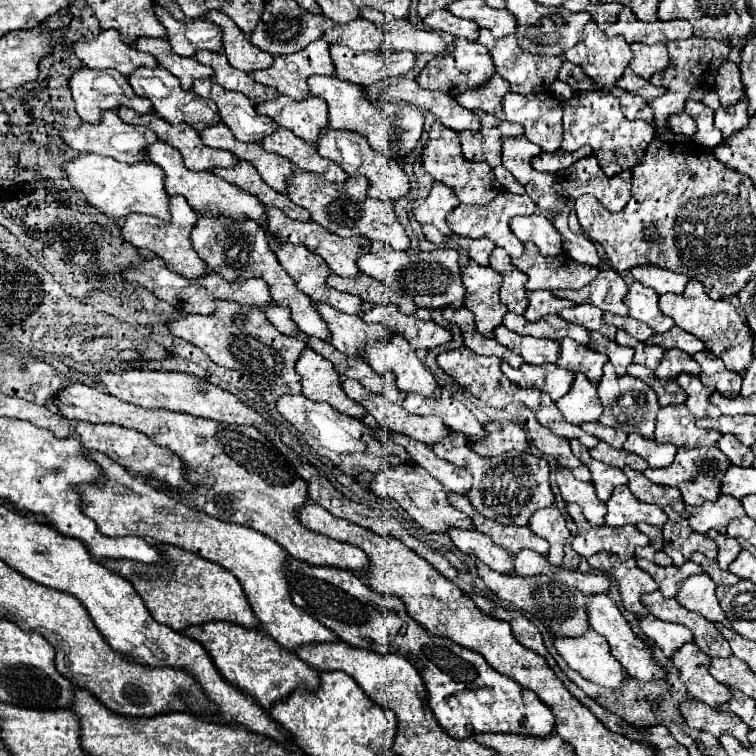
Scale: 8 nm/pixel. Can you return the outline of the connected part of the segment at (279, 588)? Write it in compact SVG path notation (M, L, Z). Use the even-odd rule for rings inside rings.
M99 452L91 454L95 454L95 462L99 462L103 470L107 470L107 478L103 478L99 486L83 486L83 502L87 502L87 506L83 504L83 510L89 518L97 522L103 534L141 536L153 542L173 544L211 562L221 564L225 570L233 572L233 576L241 582L261 628L285 650L297 652L297 648L307 644L339 640L339 636L335 636L327 626L315 620L307 610L299 610L299 606L293 604L287 580L289 554L285 552L283 546L279 546L275 540L263 536L257 530L213 518L173 498L169 492L153 488L145 480L131 476L117 462L111 462L111 458L107 458L105 454Z

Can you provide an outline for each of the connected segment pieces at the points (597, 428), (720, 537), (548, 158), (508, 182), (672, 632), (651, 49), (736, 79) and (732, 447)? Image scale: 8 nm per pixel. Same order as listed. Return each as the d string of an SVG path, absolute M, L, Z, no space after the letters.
M585 422L581 428L583 428L587 434L593 434L593 436L597 436L599 440L603 440L603 442L615 446L615 448L621 448L623 442L625 442L625 438L627 438L627 434L617 432L617 430L613 430L613 428L609 428L609 426L603 426L603 424L599 424L599 422Z
M709 532L709 536L715 540L715 544L719 546L719 552L717 552L717 562L719 562L719 568L727 568L735 558L737 558L737 554L739 554L739 550L741 550L741 546L739 546L739 542L735 540L735 538L731 538L731 536L727 536L727 534L713 534L713 532Z
M583 146L575 152L565 152L565 150L557 150L557 152L541 152L539 156L535 156L531 160L533 168L535 170L541 170L541 172L557 172L557 170L563 170L567 166L571 166L573 162L577 162L579 158L591 154L591 146Z
M497 166L497 168L493 168L493 172L495 172L495 176L497 176L497 180L499 180L499 184L505 188L505 190L509 190L509 192L515 192L515 194L525 194L525 190L523 190L523 186L503 168L503 166Z
M639 616L639 628L649 640L655 642L655 646L663 650L665 656L671 656L675 650L679 650L679 646L693 642L693 634L689 628L681 624L663 622L655 616Z
M631 44L631 50L633 50L633 58L629 66L637 76L645 80L649 80L655 72L663 70L669 64L665 44L653 44L653 46Z
M727 60L721 68L719 68L719 78L715 82L715 92L719 94L721 104L731 104L735 102L735 98L739 98L743 94L743 84L741 84L741 74L735 62Z
M723 434L717 446L719 446L719 450L731 460L731 464L737 464L737 466L751 466L751 462L753 462L751 448L743 446L733 434Z

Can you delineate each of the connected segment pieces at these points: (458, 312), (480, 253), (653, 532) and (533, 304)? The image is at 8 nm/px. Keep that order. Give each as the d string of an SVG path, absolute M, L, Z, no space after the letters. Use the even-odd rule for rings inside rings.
M453 306L445 308L445 310L443 310L443 318L445 318L447 322L459 326L461 332L463 332L463 338L465 338L465 334L467 334L469 326L475 326L475 324L473 324L473 314L471 314L469 308L465 308L465 306L461 306L461 308L453 308Z
M451 234L449 240L463 248L471 260L475 260L477 264L489 264L489 252L495 248L495 244L491 240L473 240L473 238L467 238L467 236L459 236L459 234Z
M639 522L637 528L649 536L651 544L655 544L655 548L663 548L663 536L661 536L661 528L655 528L655 526L649 526L649 524L643 524Z
M543 290L527 292L527 300L529 300L529 306L523 316L527 316L531 322L537 322L539 318L543 318L547 314L559 314L559 310L563 310L563 308L575 306L571 300L561 300L561 298L553 296L551 292L543 292Z

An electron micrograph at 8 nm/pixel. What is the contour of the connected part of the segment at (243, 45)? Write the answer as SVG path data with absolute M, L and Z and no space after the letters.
M209 10L205 14L205 18L215 22L221 28L221 32L223 32L221 50L233 68L249 74L253 70L261 70L263 66L271 66L273 56L269 52L261 52L257 46L253 46L249 42L249 38L231 22L231 18L227 18L227 14L223 14L219 10Z

